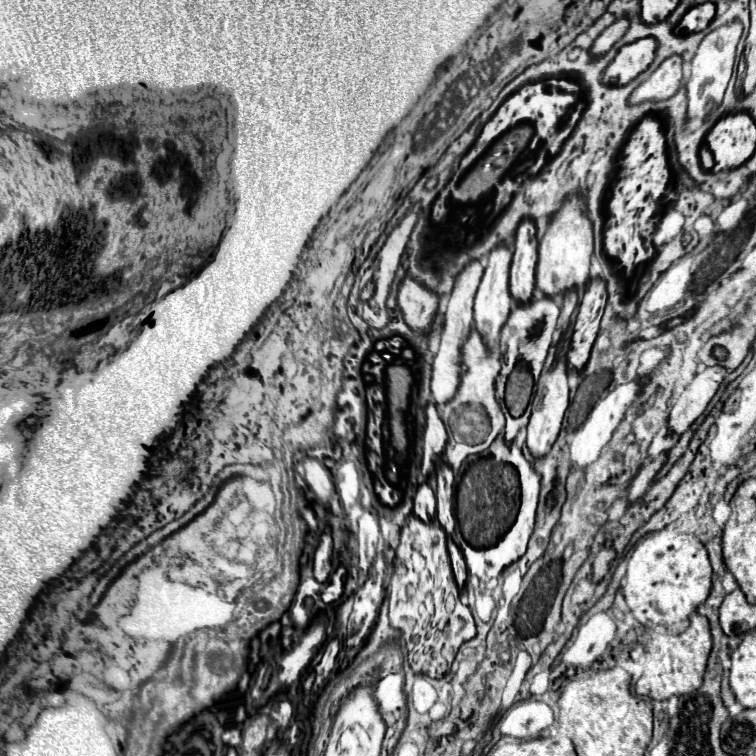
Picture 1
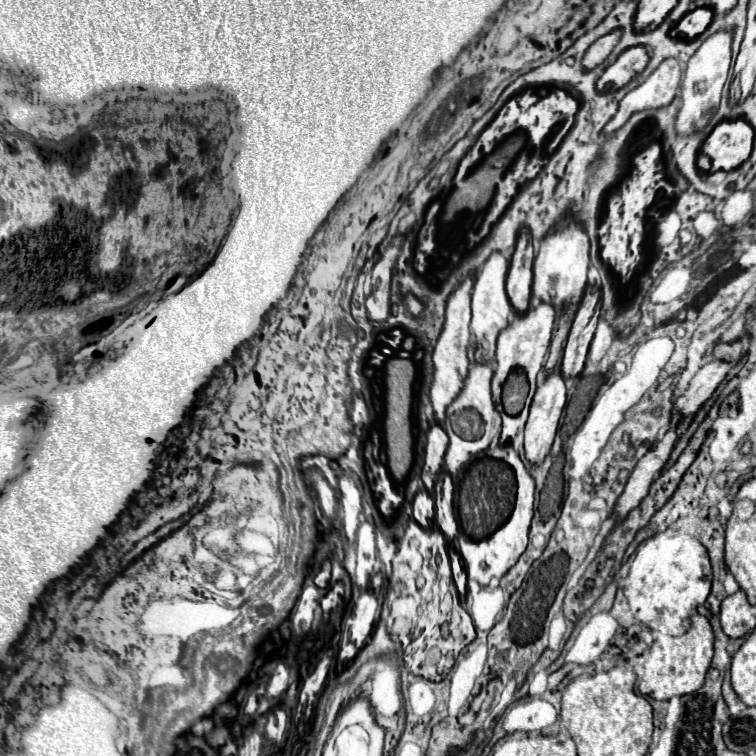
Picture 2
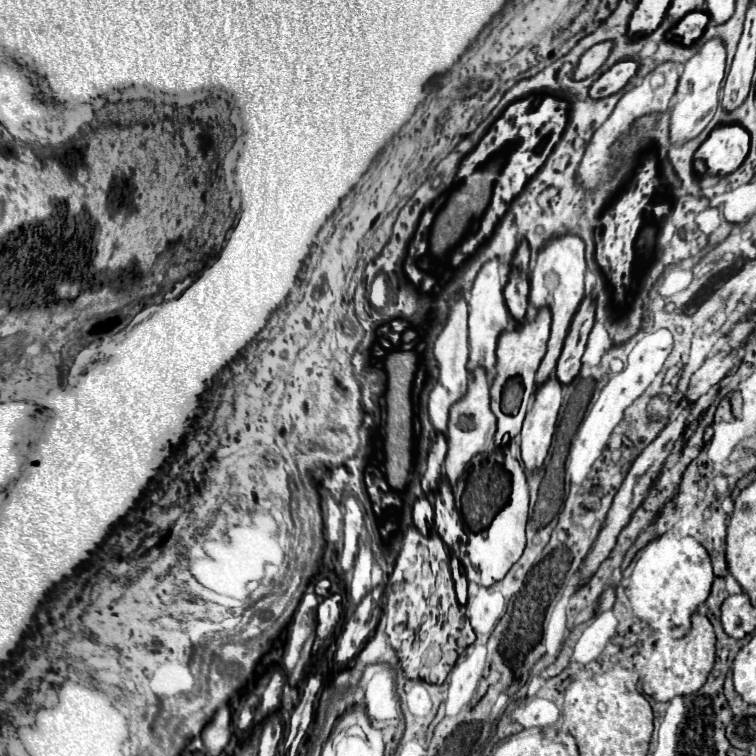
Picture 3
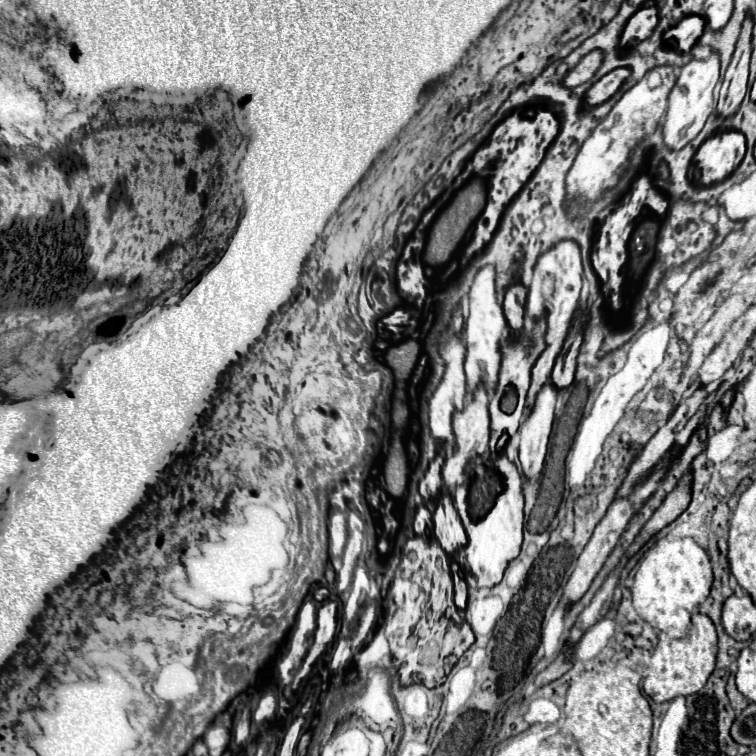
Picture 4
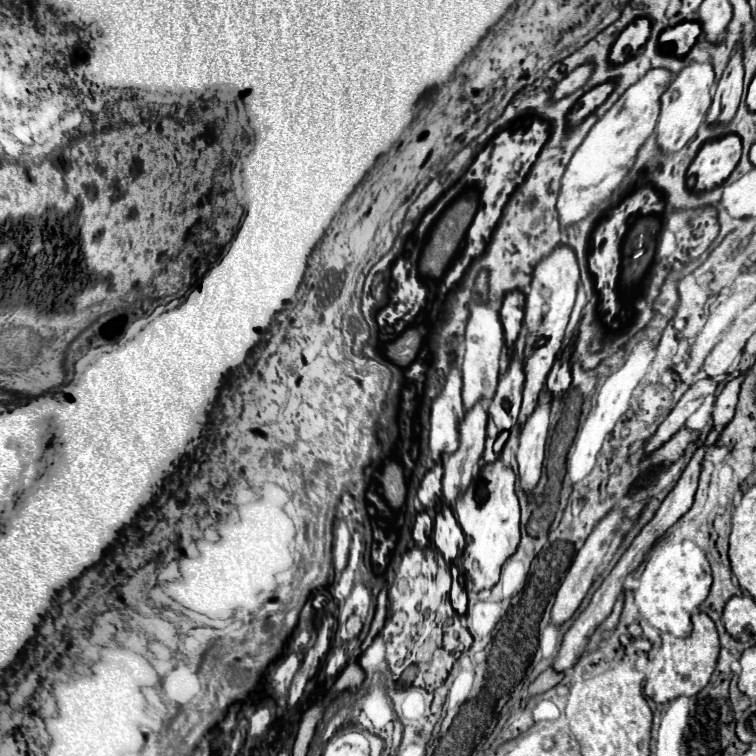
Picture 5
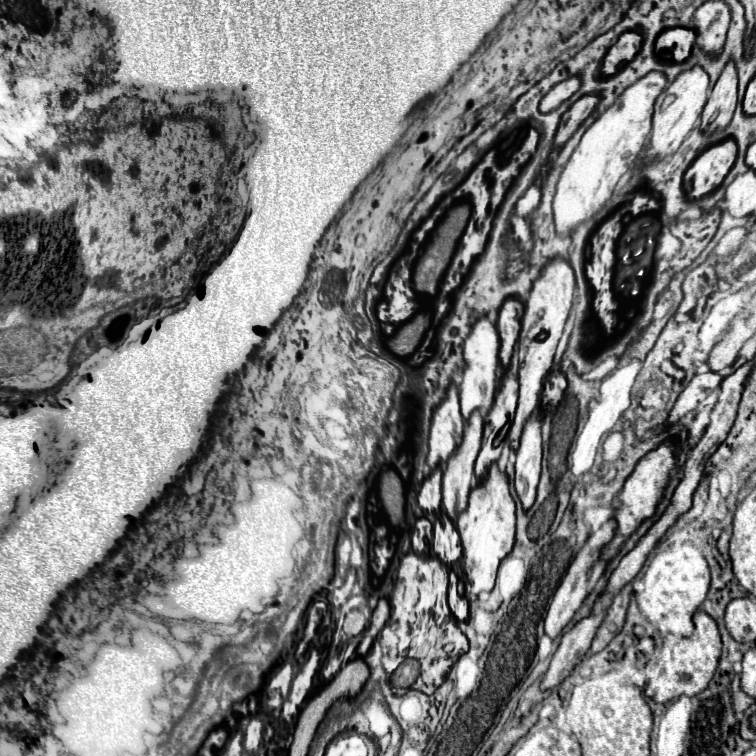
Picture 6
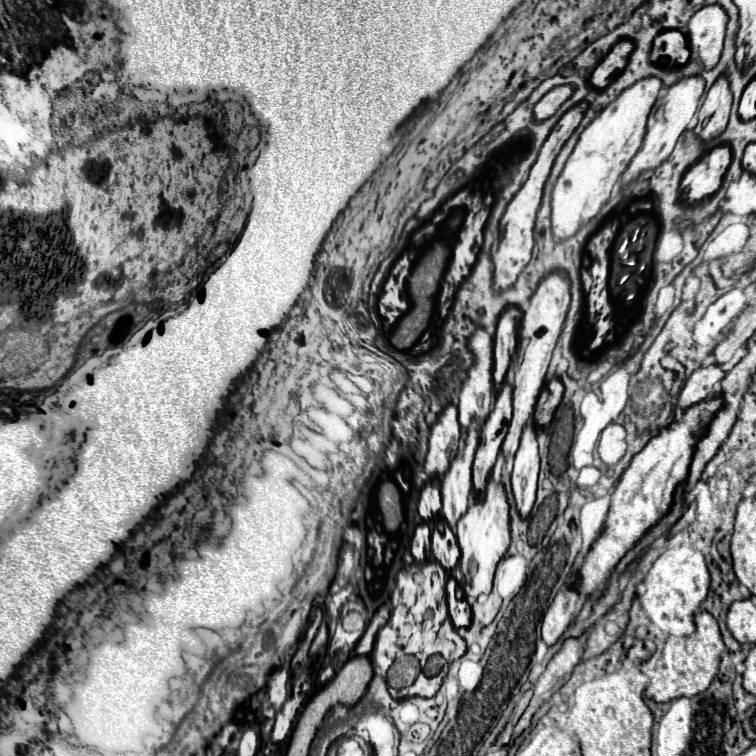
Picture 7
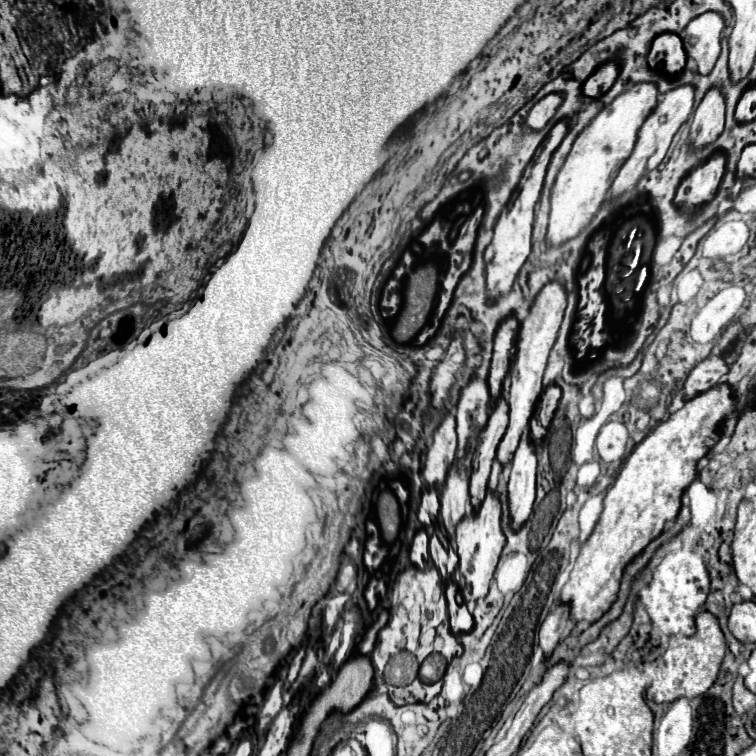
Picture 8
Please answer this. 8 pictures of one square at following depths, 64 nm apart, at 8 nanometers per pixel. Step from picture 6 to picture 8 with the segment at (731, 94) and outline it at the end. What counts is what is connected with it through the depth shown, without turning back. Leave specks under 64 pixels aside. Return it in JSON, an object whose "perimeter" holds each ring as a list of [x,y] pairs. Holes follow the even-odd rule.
{"perimeter":[[[710,88],[694,112],[690,124],[690,148],[700,150],[712,144],[724,130],[724,98],[718,88]]]}

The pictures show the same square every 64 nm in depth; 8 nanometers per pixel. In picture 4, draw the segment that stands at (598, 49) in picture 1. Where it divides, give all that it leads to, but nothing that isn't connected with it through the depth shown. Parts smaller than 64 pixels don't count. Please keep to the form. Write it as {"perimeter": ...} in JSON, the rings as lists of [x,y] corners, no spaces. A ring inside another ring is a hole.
{"perimeter":[[[594,50],[594,52],[590,52],[590,54],[586,54],[586,56],[580,60],[580,64],[566,74],[562,86],[566,86],[566,88],[576,88],[576,86],[588,82],[588,80],[594,76],[594,72],[598,70],[600,62],[602,62],[602,52],[600,52],[600,50]]]}

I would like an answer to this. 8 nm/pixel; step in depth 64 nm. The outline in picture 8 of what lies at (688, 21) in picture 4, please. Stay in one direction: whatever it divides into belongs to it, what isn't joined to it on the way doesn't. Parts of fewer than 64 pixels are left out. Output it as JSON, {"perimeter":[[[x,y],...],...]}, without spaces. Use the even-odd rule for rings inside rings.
{"perimeter":[[[660,34],[654,38],[650,54],[648,54],[648,66],[666,76],[676,76],[686,66],[686,52],[682,48],[682,40],[676,34]]]}

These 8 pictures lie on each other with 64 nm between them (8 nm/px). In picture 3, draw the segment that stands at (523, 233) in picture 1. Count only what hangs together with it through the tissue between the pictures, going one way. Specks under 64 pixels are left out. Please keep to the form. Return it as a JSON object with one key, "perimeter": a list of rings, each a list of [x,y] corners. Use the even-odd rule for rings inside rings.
{"perimeter":[[[522,242],[518,246],[514,264],[512,264],[512,272],[510,272],[510,280],[504,286],[504,300],[508,304],[508,312],[512,316],[514,322],[524,322],[526,316],[526,308],[528,308],[528,258],[530,258],[530,250],[528,244]]]}

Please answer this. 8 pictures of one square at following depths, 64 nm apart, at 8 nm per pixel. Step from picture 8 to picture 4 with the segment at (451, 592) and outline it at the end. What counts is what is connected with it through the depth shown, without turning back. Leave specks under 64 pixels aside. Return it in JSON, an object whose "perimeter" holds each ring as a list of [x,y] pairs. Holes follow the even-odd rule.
{"perimeter":[[[452,561],[450,569],[454,584],[454,604],[456,604],[456,608],[464,610],[464,608],[467,607],[468,602],[467,584],[462,580],[462,576],[459,575],[460,566],[457,562]]]}

